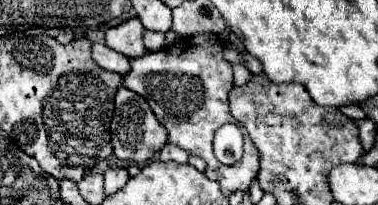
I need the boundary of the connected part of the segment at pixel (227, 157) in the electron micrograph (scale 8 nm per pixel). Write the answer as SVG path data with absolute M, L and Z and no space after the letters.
M228 123L216 131L214 155L220 163L232 165L242 159L242 133L236 125Z

